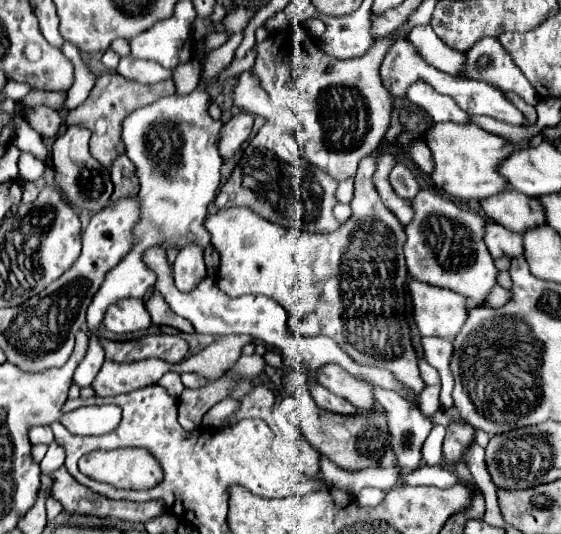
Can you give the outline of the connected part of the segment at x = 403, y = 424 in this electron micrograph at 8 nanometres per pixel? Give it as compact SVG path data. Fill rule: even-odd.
M374 386L374 392L376 392L376 400L378 404L384 408L386 412L386 420L388 420L388 432L390 432L390 448L398 460L398 468L402 470L416 470L420 466L420 460L422 460L422 444L426 440L426 436L430 434L430 430L441 424L445 427L453 422L453 413L450 412L436 412L432 416L424 416L422 410L418 406L412 406L410 402L406 402L402 396L398 396L396 392L392 390L384 390L384 388L378 388Z

